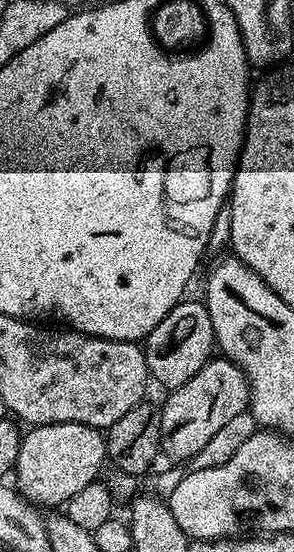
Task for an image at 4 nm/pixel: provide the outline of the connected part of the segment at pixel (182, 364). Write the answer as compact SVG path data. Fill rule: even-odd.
M182 300L167 316L150 332L147 338L143 339L142 349L144 359L148 365L148 372L153 383L161 382L168 386L169 391L174 391L190 376L198 372L214 357L214 351L217 349L216 333L214 324L210 324L210 312L203 301L188 302Z

